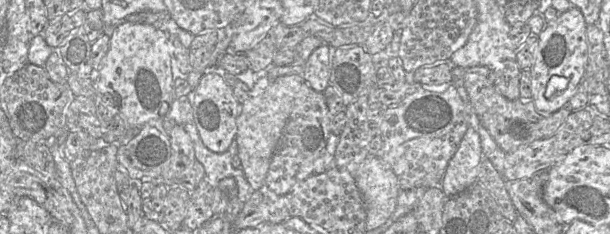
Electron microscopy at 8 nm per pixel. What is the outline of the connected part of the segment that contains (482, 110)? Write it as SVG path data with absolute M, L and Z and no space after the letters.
M476 66L464 69L464 85L481 123L506 153L553 135L572 112L570 106L566 105L554 113L541 113L532 100L506 98L499 92L495 84L493 70L489 67Z

